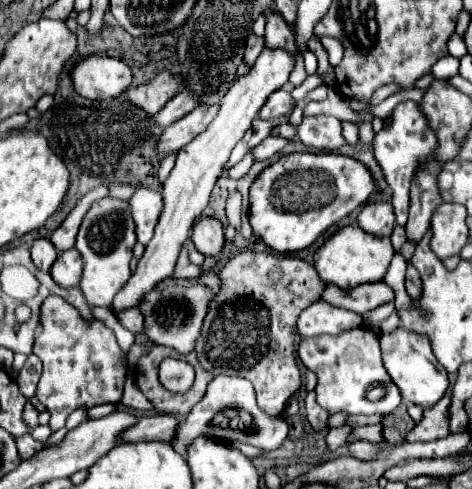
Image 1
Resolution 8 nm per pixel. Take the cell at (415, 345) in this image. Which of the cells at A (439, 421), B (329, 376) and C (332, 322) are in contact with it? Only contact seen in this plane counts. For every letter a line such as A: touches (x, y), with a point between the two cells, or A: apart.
A: touches (438, 399)
B: touches (387, 371)
C: apart

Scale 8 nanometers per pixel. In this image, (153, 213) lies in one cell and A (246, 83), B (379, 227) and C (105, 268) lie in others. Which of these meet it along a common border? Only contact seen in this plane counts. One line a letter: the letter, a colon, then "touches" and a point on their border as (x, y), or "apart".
A: touches (159, 217)
B: apart
C: touches (133, 220)

